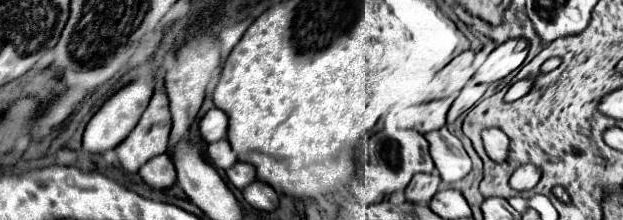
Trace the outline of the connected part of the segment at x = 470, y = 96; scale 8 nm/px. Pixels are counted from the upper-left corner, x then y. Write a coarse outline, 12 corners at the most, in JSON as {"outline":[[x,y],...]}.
{"outline":[[465,85],[455,99],[447,123],[469,111],[491,85]]}

